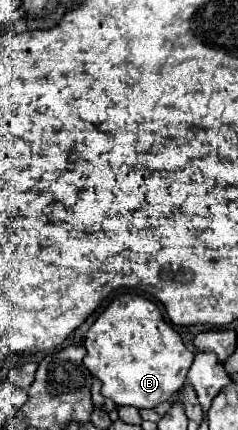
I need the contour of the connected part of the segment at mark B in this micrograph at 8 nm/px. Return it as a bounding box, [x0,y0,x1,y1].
[83,294,193,408]

